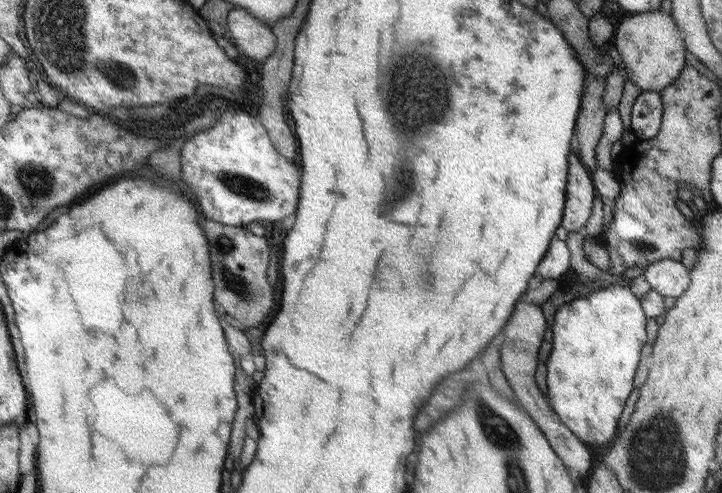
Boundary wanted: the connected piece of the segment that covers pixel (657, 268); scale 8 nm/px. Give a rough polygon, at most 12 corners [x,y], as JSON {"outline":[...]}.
{"outline":[[665,258],[643,277],[663,297],[679,299],[691,283],[681,262]]}

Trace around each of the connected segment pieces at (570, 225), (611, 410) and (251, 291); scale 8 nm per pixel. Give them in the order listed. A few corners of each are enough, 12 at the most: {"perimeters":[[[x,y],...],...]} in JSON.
{"perimeters":[[[569,156],[561,222],[567,232],[586,226],[595,184],[580,159]],[[612,284],[558,308],[547,399],[608,444],[634,390],[646,314]],[[206,220],[218,303],[244,327],[274,306],[264,236]]]}

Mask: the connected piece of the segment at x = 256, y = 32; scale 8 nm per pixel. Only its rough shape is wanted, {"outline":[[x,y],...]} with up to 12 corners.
{"outline":[[244,8],[229,12],[225,30],[252,60],[265,61],[277,48],[272,27]]}

